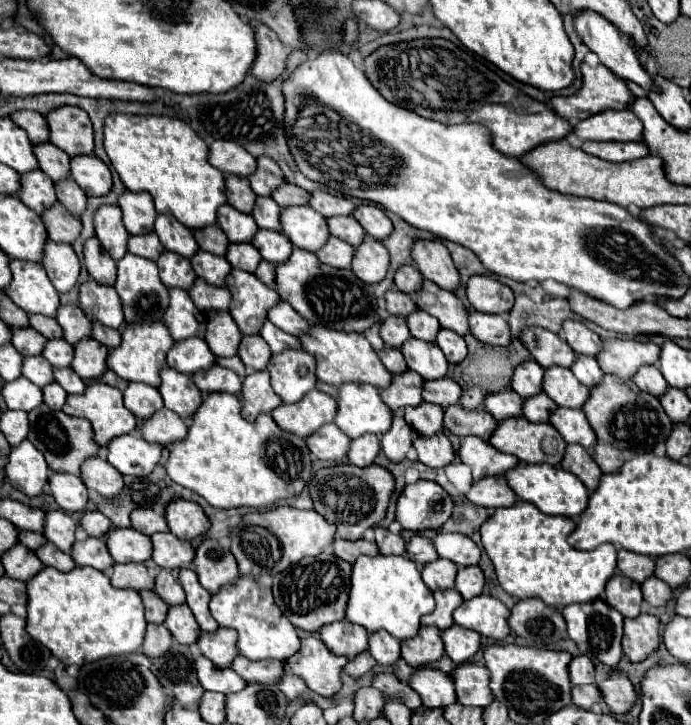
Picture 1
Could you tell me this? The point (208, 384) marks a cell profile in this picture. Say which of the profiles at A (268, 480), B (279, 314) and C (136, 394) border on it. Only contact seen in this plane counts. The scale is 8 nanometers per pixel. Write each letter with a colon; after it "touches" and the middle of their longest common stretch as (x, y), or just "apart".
A: touches (222, 391)
B: apart
C: apart

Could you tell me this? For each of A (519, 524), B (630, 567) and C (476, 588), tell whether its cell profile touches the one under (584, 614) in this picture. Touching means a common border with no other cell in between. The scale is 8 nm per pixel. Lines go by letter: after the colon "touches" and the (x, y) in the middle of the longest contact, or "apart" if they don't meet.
A: touches (581, 603)
B: apart
C: apart

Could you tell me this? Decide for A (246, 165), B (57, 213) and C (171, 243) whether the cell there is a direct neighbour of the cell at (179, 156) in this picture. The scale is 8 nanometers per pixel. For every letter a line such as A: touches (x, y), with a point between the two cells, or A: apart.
A: touches (211, 164)
B: apart
C: touches (176, 219)

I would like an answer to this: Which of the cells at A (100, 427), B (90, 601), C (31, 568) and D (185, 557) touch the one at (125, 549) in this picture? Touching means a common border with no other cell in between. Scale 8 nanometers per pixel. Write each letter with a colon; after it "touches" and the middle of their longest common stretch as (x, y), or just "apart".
A: apart
B: apart
C: apart
D: touches (152, 546)

